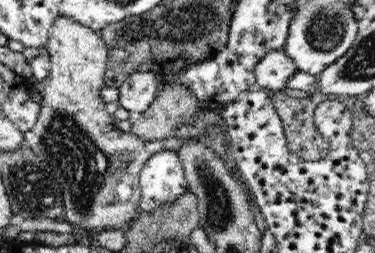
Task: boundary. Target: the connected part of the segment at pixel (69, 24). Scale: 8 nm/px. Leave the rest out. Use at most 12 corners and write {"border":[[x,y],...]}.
{"border":[[51,25],[23,139],[62,219],[94,237],[141,211],[139,173],[186,140],[120,132],[98,32]]}

